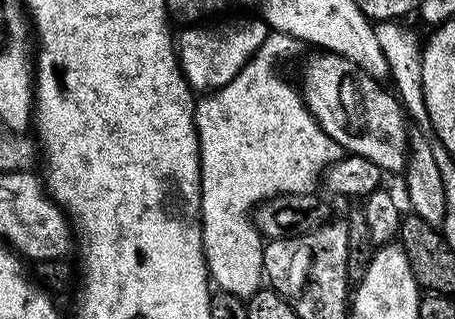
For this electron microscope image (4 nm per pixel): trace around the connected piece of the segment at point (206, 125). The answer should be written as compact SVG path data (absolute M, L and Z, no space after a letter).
M269 32L268 37L258 47L258 51L221 89L203 94L196 101L196 134L200 144L200 226L204 258L208 264L211 284L221 293L253 297L265 284L264 246L265 238L256 230L252 221L252 210L266 199L283 193L311 193L323 178L325 172L336 164L342 150L326 131L312 117L306 107L299 88L280 78L275 65L288 61L302 49L301 42L290 35Z

